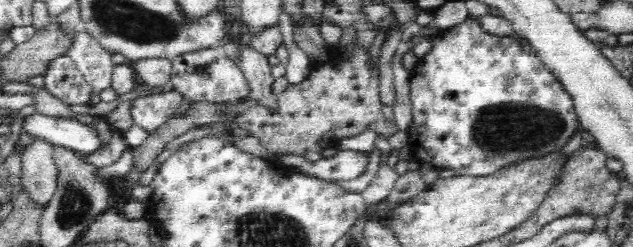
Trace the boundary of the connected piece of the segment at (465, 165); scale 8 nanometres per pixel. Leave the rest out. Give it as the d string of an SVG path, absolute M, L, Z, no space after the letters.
M468 17L466 21L455 25L449 30L441 31L432 39L432 48L427 55L418 58L415 67L410 72L410 99L413 106L413 118L411 125L406 130L408 133L408 145L412 153L412 162L417 162L424 169L451 169L457 176L487 177L495 173L504 165L520 162L527 158L540 158L543 154L560 150L569 143L569 140L577 129L580 129L573 101L562 88L562 85L551 75L551 72L542 64L542 61L535 55L534 49L519 38L498 37L490 35L481 29L477 19Z

